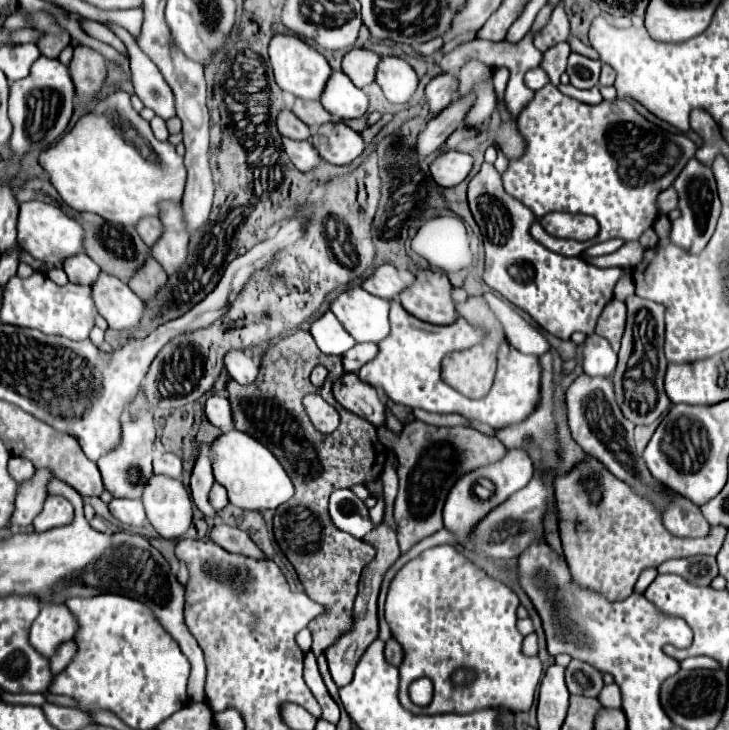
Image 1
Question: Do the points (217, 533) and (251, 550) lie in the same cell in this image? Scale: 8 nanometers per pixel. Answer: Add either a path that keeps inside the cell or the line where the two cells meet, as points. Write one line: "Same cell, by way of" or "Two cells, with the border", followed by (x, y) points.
Same cell, by way of (233, 545)

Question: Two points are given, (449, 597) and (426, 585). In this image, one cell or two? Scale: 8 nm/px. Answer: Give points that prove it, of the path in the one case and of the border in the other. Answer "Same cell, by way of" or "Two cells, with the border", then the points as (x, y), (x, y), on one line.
Same cell, by way of (438, 581)

